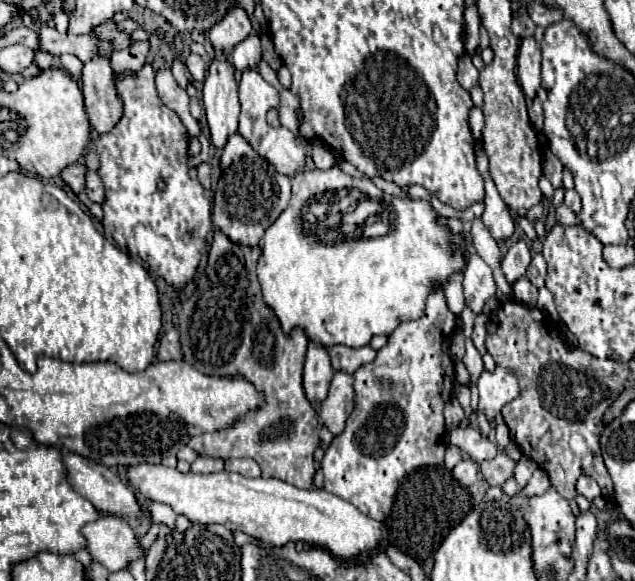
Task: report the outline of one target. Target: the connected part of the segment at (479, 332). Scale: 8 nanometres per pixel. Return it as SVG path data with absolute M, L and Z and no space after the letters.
M478 314L478 316L476 316L476 322L474 322L472 340L474 340L474 344L476 344L476 348L478 348L480 354L486 352L486 348L484 348L484 338L486 338L486 316L484 316L484 314Z

